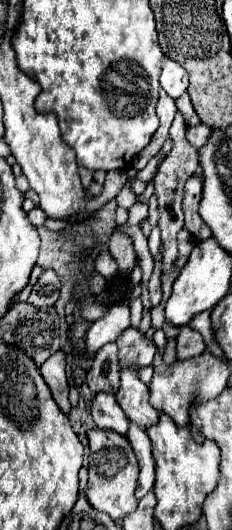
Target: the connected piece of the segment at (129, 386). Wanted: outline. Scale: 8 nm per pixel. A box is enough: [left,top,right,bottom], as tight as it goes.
[116,367,158,431]

